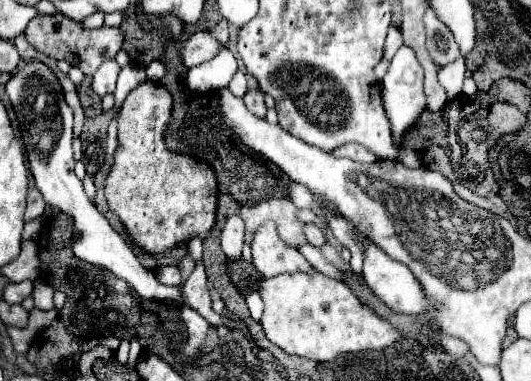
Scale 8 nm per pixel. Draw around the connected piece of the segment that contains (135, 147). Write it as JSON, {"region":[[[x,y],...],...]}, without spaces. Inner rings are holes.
{"region":[[[144,81],[144,83],[140,83],[136,89],[132,89],[132,91],[126,95],[124,105],[122,105],[122,109],[120,109],[120,113],[118,113],[118,143],[120,143],[120,145],[118,145],[118,149],[116,149],[116,157],[114,157],[112,171],[110,171],[108,179],[106,179],[106,201],[108,201],[108,205],[110,205],[110,209],[112,209],[112,213],[124,223],[126,231],[130,233],[130,237],[132,237],[144,251],[148,251],[148,253],[164,253],[166,249],[170,249],[170,247],[174,247],[174,245],[180,245],[180,243],[192,239],[194,235],[202,235],[202,239],[204,239],[204,237],[210,233],[210,227],[214,227],[214,219],[216,219],[216,195],[218,195],[218,185],[216,185],[214,171],[212,171],[204,161],[200,161],[200,159],[194,159],[194,157],[190,157],[190,155],[186,155],[186,153],[172,153],[172,151],[168,151],[166,143],[164,143],[164,135],[162,135],[162,133],[164,133],[164,129],[166,129],[166,125],[168,125],[170,111],[172,111],[172,95],[170,95],[168,89],[164,89],[164,85],[160,85],[160,83]]]}

